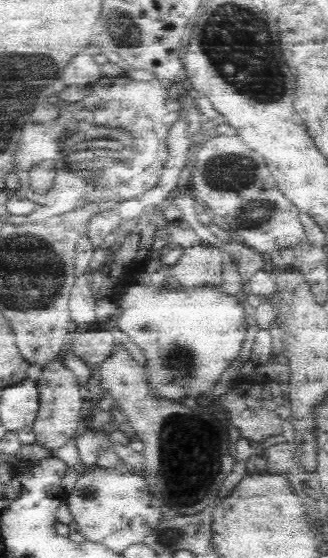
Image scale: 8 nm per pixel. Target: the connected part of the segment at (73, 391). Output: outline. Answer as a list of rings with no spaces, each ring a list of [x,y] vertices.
[[[64,352],[49,360],[40,370],[41,376],[36,381],[39,407],[37,417],[33,423],[35,444],[49,450],[57,451],[69,444],[76,437],[76,431],[82,425],[80,418],[83,409],[83,393],[81,385],[71,369],[65,365]]]

